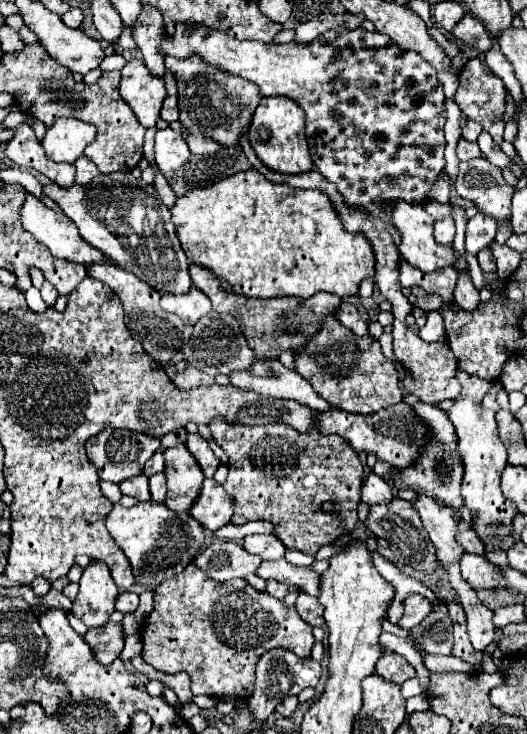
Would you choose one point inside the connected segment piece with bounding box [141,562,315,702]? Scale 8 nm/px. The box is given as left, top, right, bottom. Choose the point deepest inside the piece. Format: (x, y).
(215, 632)

